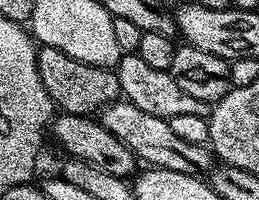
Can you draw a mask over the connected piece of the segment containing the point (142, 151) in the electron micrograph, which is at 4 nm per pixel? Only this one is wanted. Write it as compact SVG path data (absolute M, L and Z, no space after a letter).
M118 98L114 104L102 108L99 119L101 125L111 130L111 134L115 134L119 142L123 142L123 146L127 146L137 155L138 161L145 163L146 160L146 165L163 170L175 170L188 176L208 173L214 167L215 157L205 144L192 144L186 139L179 138L179 135L171 130L169 121L155 118L155 114L139 110L139 106L135 106L127 99Z

